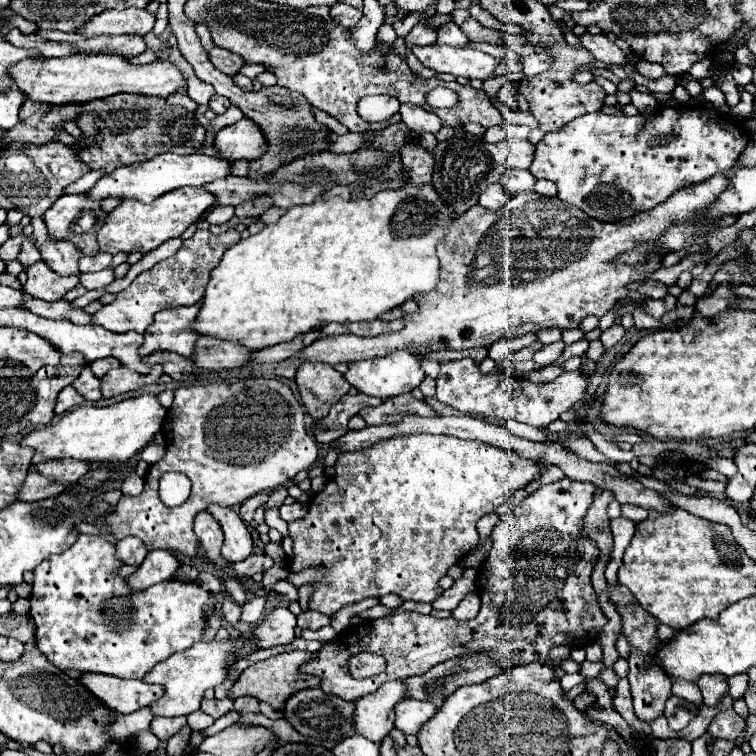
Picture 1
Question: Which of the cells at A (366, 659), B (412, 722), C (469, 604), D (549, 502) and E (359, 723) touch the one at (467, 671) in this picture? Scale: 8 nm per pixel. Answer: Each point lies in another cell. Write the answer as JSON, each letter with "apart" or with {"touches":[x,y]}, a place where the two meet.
{"A":"apart","B":{"touches":[422,700]},"C":"apart","D":{"touches":[456,657]},"E":{"touches":[405,688]}}

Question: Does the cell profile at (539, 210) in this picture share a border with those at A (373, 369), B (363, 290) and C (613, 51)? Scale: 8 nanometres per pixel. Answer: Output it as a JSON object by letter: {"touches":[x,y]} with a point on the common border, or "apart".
{"A":{"touches":[379,355]},"B":{"touches":[438,260]},"C":"apart"}

